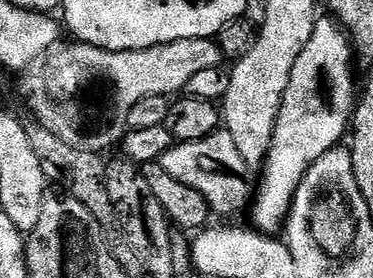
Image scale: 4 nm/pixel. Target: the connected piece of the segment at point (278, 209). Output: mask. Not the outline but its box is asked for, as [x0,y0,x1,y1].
[252,19,356,235]

